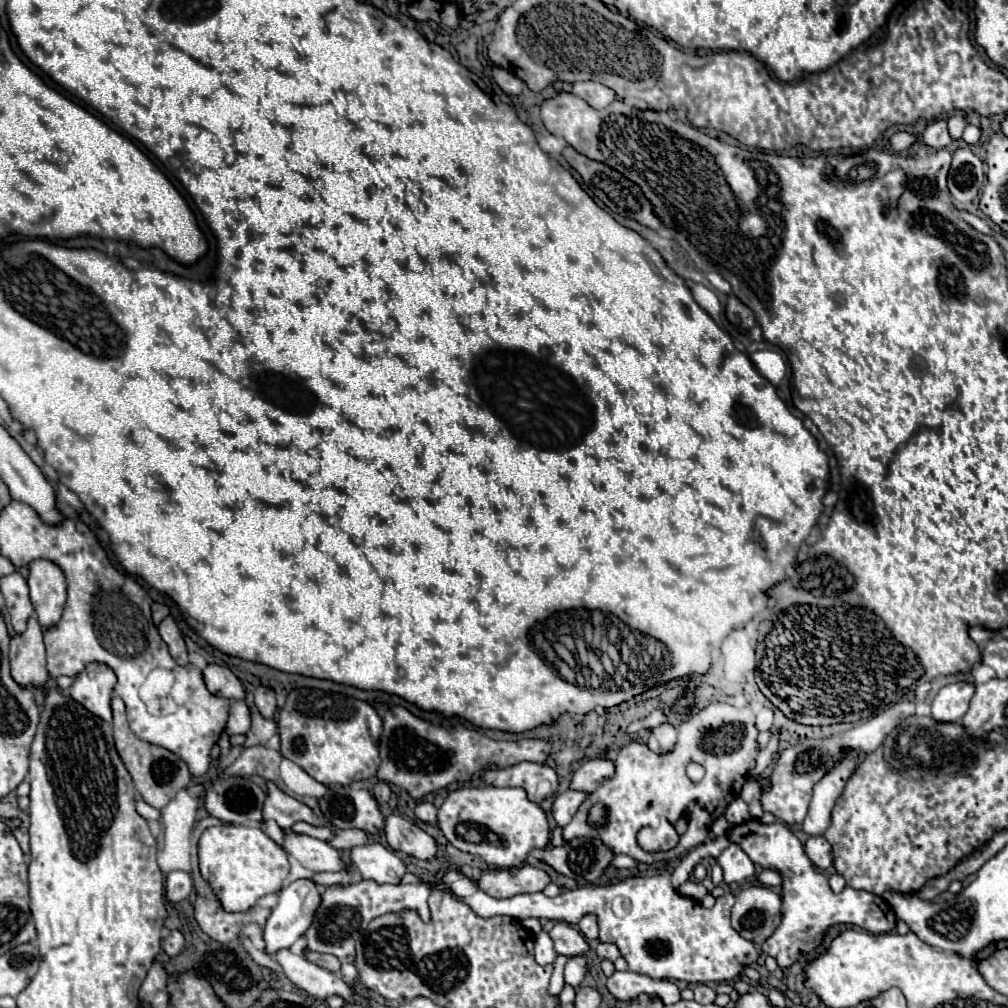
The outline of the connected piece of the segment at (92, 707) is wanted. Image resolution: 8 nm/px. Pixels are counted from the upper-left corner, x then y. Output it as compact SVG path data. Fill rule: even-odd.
M88 664L74 680L70 688L70 696L82 704L94 716L110 722L110 698L114 692L116 676L106 664Z

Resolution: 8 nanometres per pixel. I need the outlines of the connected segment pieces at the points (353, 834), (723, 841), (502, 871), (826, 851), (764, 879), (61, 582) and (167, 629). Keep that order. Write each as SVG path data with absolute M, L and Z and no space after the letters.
M334 830L334 836L330 840L330 846L338 850L352 850L354 846L364 846L368 842L368 834L362 834L362 830Z
M720 836L720 838L716 838L716 840L712 840L708 846L706 846L706 856L718 856L726 846L730 846L732 842L726 838L726 836Z
M530 864L518 868L498 868L482 870L476 884L494 898L512 898L522 892L542 892L550 882L550 876Z
M810 836L804 844L804 850L816 868L826 870L832 866L832 846L824 836Z
M762 870L758 874L758 882L762 886L768 886L768 888L778 888L782 884L782 876L778 872L774 872L774 870Z
M42 558L30 562L28 570L30 598L36 608L36 618L46 628L62 616L66 602L66 576L54 562Z
M172 616L164 618L162 624L158 626L160 630L160 636L162 640L166 642L172 658L180 664L180 666L188 666L188 652L186 652L186 644L184 644L184 638L182 638L182 632L178 628L178 624L174 622Z

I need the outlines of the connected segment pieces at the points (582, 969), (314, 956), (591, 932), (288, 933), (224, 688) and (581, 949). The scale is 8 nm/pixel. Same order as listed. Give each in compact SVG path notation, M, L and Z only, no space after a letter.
M580 956L568 958L568 964L564 968L564 984L572 986L572 988L578 988L584 974L586 974L586 960L580 958Z
M308 952L308 956L306 956L310 962L314 962L314 964L318 964L320 968L326 968L326 970L330 970L330 972L338 972L340 970L340 960L338 958L334 958L334 956L330 956L330 954L318 954L318 952Z
M594 916L582 918L582 922L578 924L578 928L580 928L580 932L584 934L586 940L598 940L598 924L596 924Z
M296 880L290 886L280 890L278 904L272 908L266 926L264 926L264 942L266 942L266 954L274 956L280 948L290 948L310 926L314 918L314 910L318 908L320 892L316 890L316 884L312 880Z
M208 664L202 670L202 674L204 674L206 688L214 696L224 696L228 700L242 700L244 698L244 686L242 686L242 682L234 676L234 672L228 666Z
M564 922L554 924L554 928L548 934L550 934L558 954L574 956L574 954L586 954L590 950L586 940L582 938L582 934L576 928L572 928L572 926L564 924Z

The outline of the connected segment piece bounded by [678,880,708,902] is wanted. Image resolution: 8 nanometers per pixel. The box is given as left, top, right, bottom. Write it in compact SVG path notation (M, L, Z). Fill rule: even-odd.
M688 880L686 884L682 884L682 886L678 888L678 892L680 892L680 894L686 894L688 898L694 898L694 900L698 900L698 902L708 894L708 890L706 890L700 882L692 882L692 880Z

